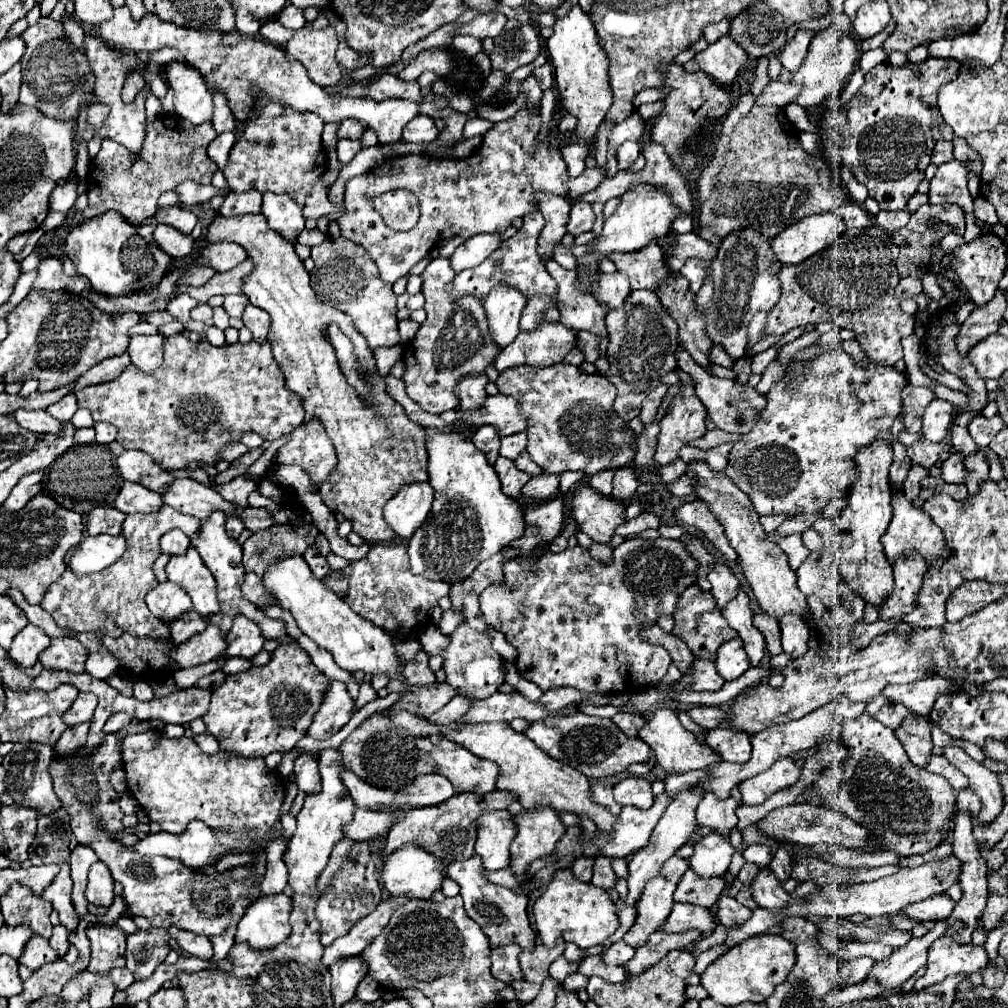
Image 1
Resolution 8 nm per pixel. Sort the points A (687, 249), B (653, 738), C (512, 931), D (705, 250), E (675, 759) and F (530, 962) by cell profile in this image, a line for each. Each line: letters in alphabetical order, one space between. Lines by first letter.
A D
B E
C
F

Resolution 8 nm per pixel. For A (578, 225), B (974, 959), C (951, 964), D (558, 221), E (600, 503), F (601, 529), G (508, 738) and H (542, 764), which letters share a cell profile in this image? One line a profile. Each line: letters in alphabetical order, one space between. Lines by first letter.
A
B C
D
E F
G H

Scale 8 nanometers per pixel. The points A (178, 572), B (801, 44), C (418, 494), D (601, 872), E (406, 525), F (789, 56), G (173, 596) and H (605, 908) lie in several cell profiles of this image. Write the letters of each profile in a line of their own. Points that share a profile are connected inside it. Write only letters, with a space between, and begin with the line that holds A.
A
B F
C E
D
G
H

